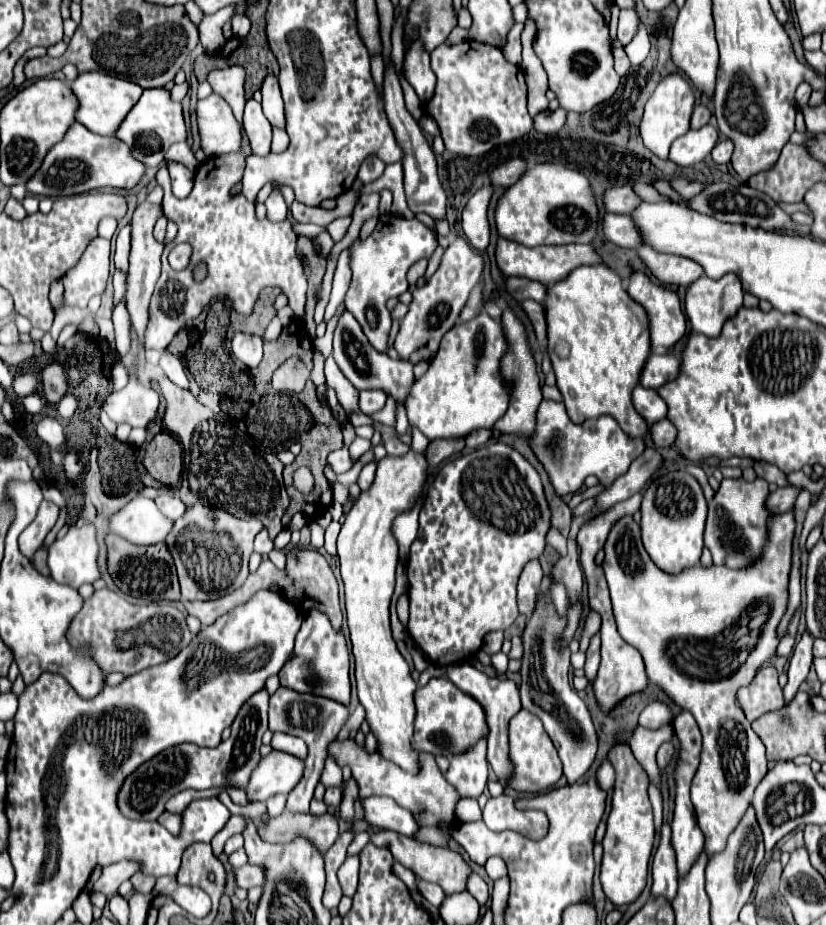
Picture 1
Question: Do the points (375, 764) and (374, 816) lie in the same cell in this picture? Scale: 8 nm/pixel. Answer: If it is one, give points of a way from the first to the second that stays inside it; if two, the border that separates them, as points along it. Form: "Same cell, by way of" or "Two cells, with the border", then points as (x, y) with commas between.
Two cells, with the border (362, 801), (372, 797), (393, 798), (399, 806), (406, 808), (413, 814), (413, 818), (420, 827)

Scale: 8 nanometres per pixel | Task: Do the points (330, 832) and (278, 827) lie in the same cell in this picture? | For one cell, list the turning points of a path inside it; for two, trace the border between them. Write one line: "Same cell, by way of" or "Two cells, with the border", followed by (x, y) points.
Same cell, by way of (316, 828)

